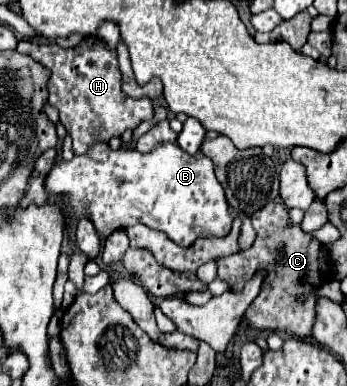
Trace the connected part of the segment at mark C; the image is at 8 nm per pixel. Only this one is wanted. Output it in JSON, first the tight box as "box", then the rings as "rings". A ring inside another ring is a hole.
{"box":[215,203,331,341],"rings":[[[267,203],[263,209],[251,215],[251,221],[257,233],[255,243],[247,251],[237,251],[235,255],[215,259],[219,271],[217,277],[227,281],[231,285],[231,291],[241,291],[245,281],[249,281],[257,271],[265,269],[267,275],[261,285],[261,293],[245,311],[249,327],[259,331],[275,331],[307,341],[317,319],[319,295],[313,293],[323,283],[331,281],[331,263],[327,259],[325,247],[313,237],[313,233],[305,233],[301,225],[291,225],[289,213],[281,203]],[[299,295],[303,295],[303,299],[299,299]]]}

